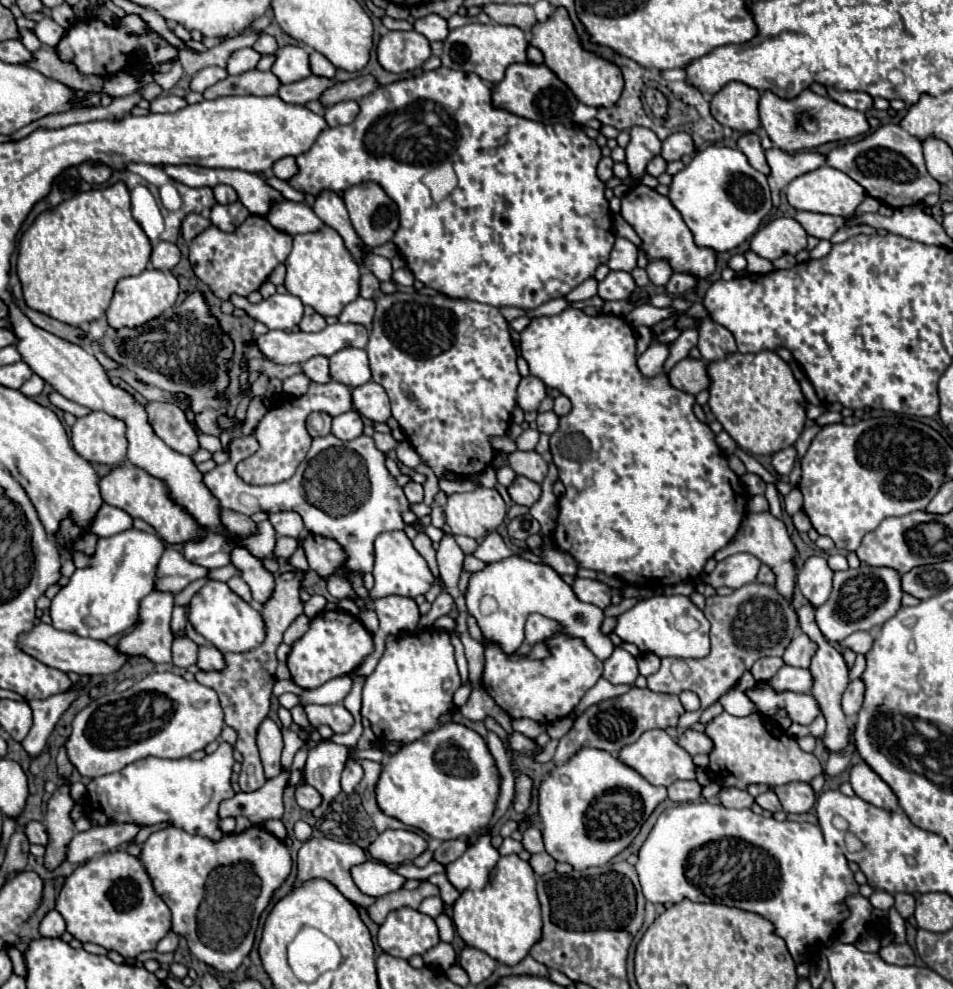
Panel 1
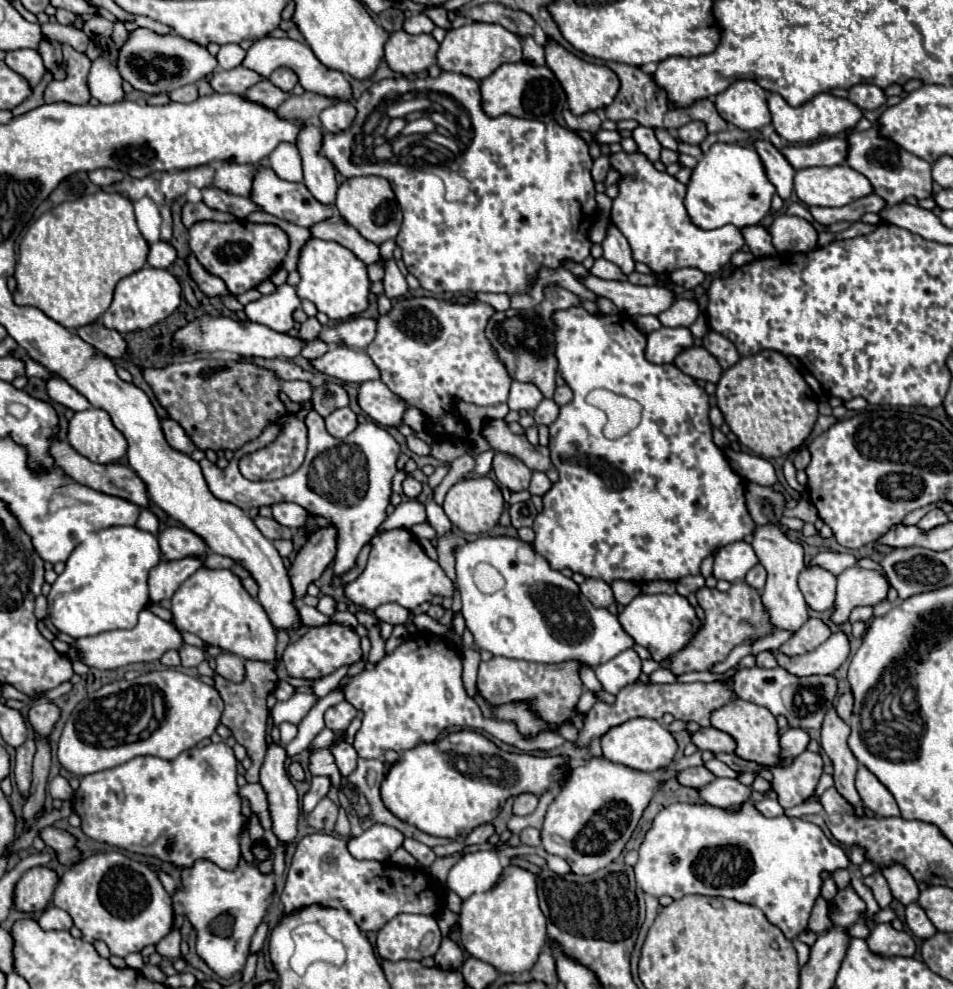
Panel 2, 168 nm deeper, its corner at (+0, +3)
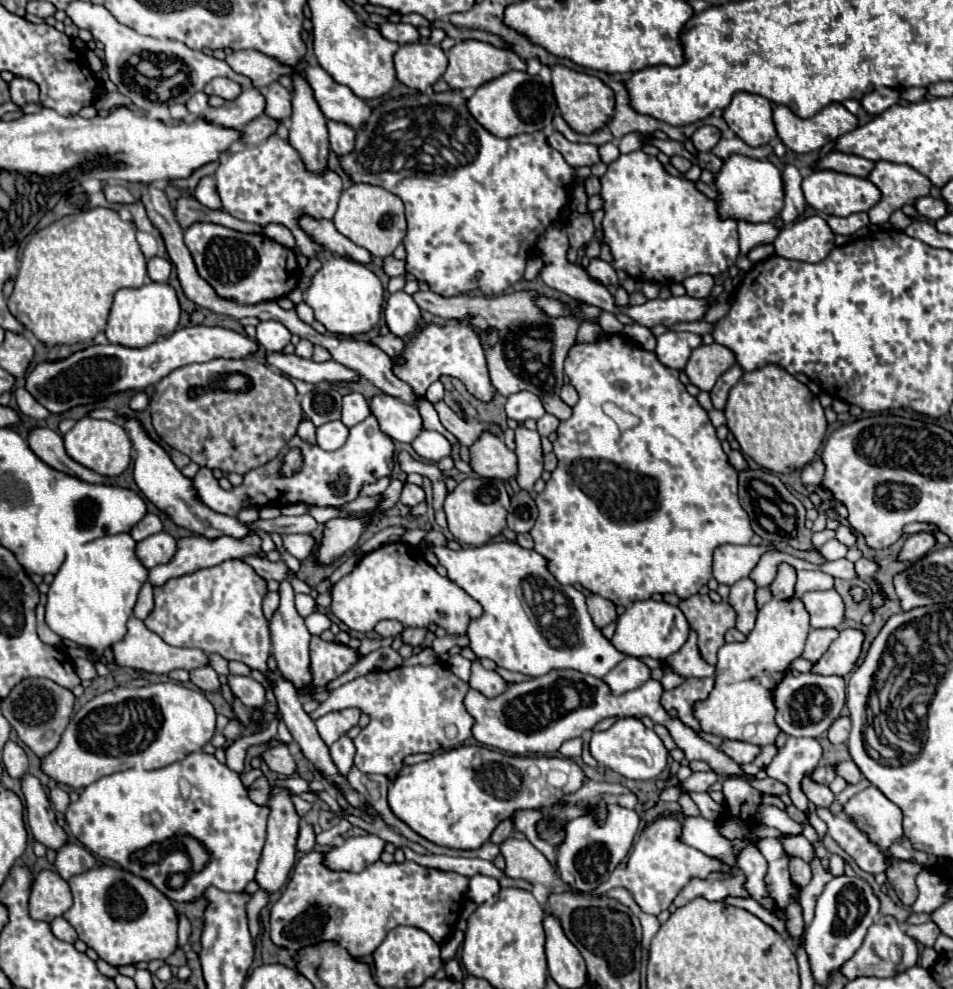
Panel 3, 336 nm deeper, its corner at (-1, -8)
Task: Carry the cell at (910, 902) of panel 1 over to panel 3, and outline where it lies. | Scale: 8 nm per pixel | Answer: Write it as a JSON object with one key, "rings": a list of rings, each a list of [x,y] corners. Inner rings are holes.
{"rings":[[[888,858],[886,878],[904,906],[912,906],[916,896],[918,896],[918,888],[916,888],[914,880],[916,880],[920,870],[922,870],[922,866],[916,862],[908,862],[908,860],[900,860],[900,858]]]}

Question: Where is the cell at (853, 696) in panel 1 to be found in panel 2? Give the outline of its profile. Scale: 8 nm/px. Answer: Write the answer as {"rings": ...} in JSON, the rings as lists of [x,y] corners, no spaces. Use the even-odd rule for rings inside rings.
{"rings":[[[843,693],[839,699],[837,699],[837,715],[849,723],[849,717],[851,717],[851,709],[853,709],[853,695],[851,693]]]}

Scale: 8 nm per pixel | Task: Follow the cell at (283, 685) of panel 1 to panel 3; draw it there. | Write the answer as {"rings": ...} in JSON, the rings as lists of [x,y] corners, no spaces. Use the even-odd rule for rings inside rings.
{"rings":[[[346,708],[346,710],[330,712],[330,714],[322,716],[322,718],[318,718],[316,728],[318,728],[320,738],[326,742],[326,746],[330,746],[340,736],[344,736],[352,726],[356,726],[358,718],[360,718],[358,708]]]}

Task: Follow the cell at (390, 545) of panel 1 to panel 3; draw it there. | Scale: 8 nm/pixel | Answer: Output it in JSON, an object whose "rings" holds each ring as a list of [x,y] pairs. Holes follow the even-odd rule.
{"rings":[[[390,542],[366,554],[354,570],[334,586],[330,608],[340,622],[358,632],[372,632],[380,620],[392,618],[408,628],[422,628],[434,622],[444,626],[448,634],[466,634],[468,622],[482,614],[478,602],[446,576],[440,576],[426,562],[418,546],[406,542]]]}

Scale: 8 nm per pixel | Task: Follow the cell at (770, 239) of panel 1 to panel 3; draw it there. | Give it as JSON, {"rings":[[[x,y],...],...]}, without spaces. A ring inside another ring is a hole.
{"rings":[[[810,216],[784,226],[774,240],[778,256],[800,262],[820,262],[834,248],[834,232],[820,216]]]}

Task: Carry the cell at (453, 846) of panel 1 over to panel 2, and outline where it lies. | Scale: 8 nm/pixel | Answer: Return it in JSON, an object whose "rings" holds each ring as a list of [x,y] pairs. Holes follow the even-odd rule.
{"rings":[[[487,823],[487,825],[481,825],[481,827],[473,829],[463,841],[465,841],[465,845],[469,845],[469,847],[475,847],[475,845],[483,847],[493,833],[495,833],[495,827],[493,827],[491,823]]]}

